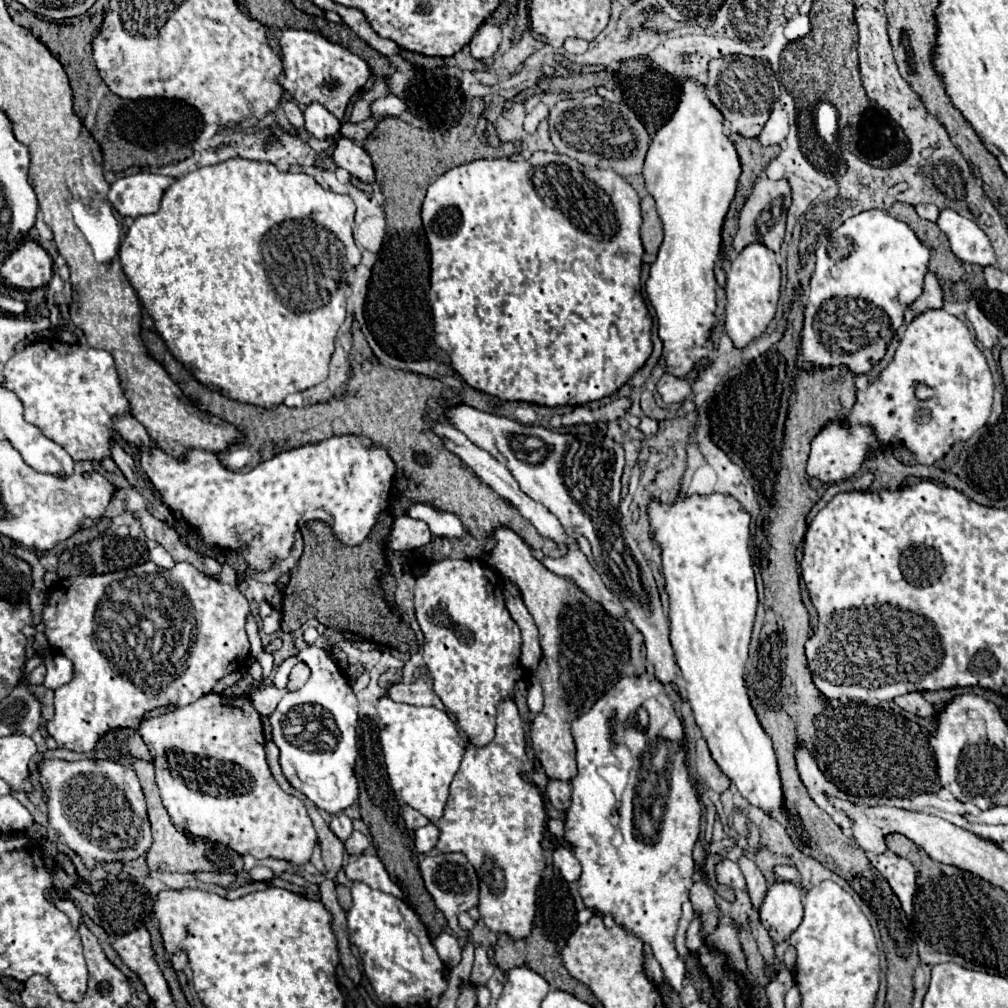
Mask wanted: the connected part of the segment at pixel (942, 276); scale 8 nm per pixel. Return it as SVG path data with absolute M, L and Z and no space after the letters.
M904 202L892 204L892 206L888 208L888 214L894 216L894 218L898 218L898 220L902 220L902 222L906 222L906 224L914 230L914 234L918 236L918 240L920 240L924 246L928 246L928 250L930 250L928 270L930 270L932 274L936 274L936 278L940 280L940 286L942 286L942 292L944 292L944 302L962 302L962 300L968 300L968 298L984 284L982 268L976 266L976 264L966 264L966 262L962 262L962 260L958 260L958 258L952 254L950 246L948 246L946 234L936 226L936 222L922 220L922 218L916 214L914 206L904 204Z

